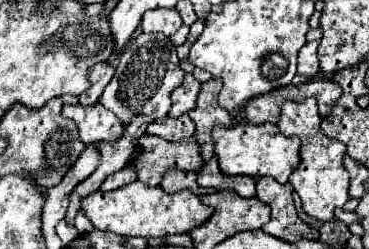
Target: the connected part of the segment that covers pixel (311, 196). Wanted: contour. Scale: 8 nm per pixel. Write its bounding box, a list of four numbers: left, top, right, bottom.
[278,99,348,221]

